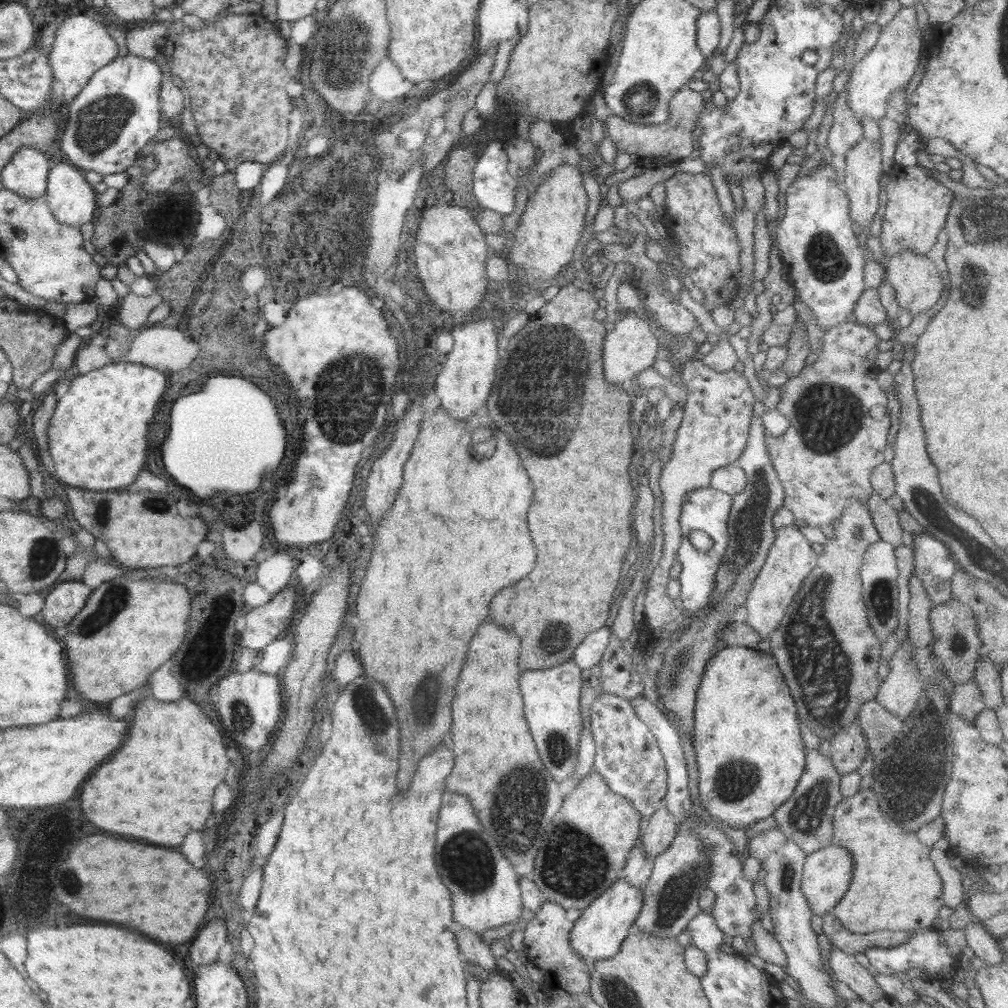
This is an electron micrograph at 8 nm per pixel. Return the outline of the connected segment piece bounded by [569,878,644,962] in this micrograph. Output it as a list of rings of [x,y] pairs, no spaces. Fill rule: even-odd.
[[[626,879],[615,880],[606,892],[583,909],[580,919],[573,924],[569,938],[574,952],[579,954],[584,962],[586,959],[602,960],[618,954],[630,928],[638,919],[643,898],[642,889],[633,887]]]

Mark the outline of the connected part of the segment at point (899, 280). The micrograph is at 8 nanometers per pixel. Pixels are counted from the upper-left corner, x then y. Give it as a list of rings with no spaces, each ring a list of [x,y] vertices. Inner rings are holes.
[[[902,250],[887,260],[887,279],[895,290],[895,297],[899,308],[905,308],[908,312],[922,314],[938,303],[945,285],[942,283],[940,271],[926,254],[917,254],[911,250]]]

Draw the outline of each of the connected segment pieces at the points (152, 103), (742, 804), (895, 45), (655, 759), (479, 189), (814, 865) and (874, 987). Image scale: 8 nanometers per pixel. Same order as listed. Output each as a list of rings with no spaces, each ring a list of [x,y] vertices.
[[[118,55],[110,64],[99,68],[88,81],[88,85],[68,106],[70,118],[66,131],[59,137],[59,142],[70,164],[85,171],[94,170],[102,176],[124,173],[129,166],[136,164],[140,149],[150,138],[156,138],[160,130],[162,120],[159,102],[160,78],[162,71],[156,61],[136,55]]]
[[[725,647],[717,650],[712,658],[706,663],[700,688],[698,688],[694,709],[694,726],[692,728],[692,744],[695,750],[696,762],[699,770],[699,799],[700,804],[704,806],[704,810],[715,818],[726,822],[732,828],[745,828],[752,822],[758,822],[762,818],[766,818],[786,802],[792,796],[794,789],[798,789],[798,781],[805,769],[805,745],[800,737],[800,727],[798,718],[796,718],[796,706],[792,698],[789,686],[785,683],[783,674],[777,665],[777,660],[771,655],[771,652],[759,651],[748,647]]]
[[[902,6],[902,9],[881,28],[875,47],[864,59],[859,60],[851,71],[851,77],[846,88],[846,98],[851,111],[861,122],[864,117],[870,117],[874,122],[886,116],[887,100],[898,90],[905,90],[918,68],[921,50],[925,46],[923,35],[917,22],[917,12],[914,7]]]
[[[606,691],[600,692],[597,699],[592,703],[590,722],[590,731],[597,748],[592,769],[602,775],[612,792],[627,797],[642,816],[650,816],[654,812],[656,804],[667,793],[667,768],[663,754],[658,748],[656,737],[649,730],[648,725],[642,722],[642,719],[637,715],[629,699]]]
[[[494,141],[478,157],[472,181],[477,204],[501,215],[514,212],[517,179],[512,173],[506,145]]]
[[[830,844],[806,855],[801,876],[801,891],[808,901],[811,913],[824,917],[842,900],[853,875],[853,860],[850,851],[838,844]]]
[[[832,947],[830,954],[828,954],[828,964],[826,966],[836,982],[846,984],[858,994],[860,999],[868,1004],[886,996],[875,982],[875,978],[856,961],[852,954],[844,953],[842,950]]]

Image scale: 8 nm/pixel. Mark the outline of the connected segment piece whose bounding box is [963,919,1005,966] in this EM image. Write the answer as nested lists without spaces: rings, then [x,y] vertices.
[[[972,919],[963,930],[966,934],[967,946],[987,965],[996,966],[1005,960],[999,940],[986,932],[977,920]]]

